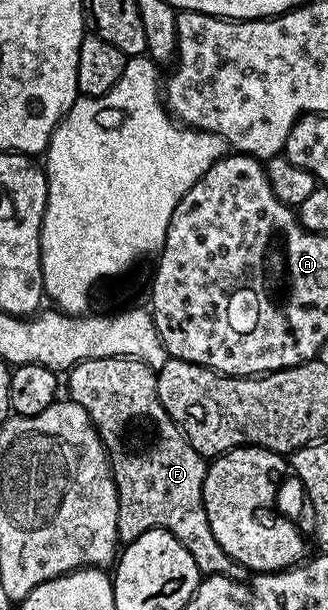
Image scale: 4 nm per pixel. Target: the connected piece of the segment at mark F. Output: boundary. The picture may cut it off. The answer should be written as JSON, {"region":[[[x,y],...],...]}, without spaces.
{"region":[[[99,358],[82,360],[67,371],[66,378],[67,397],[86,408],[100,434],[100,443],[108,454],[108,465],[112,467],[112,479],[118,492],[120,542],[133,542],[135,538],[142,536],[144,530],[169,530],[186,548],[186,552],[194,556],[194,564],[198,564],[201,575],[217,574],[235,582],[248,581],[248,569],[226,556],[226,552],[222,552],[222,544],[218,544],[218,540],[214,540],[214,532],[210,532],[210,520],[204,507],[206,459],[188,443],[188,437],[180,431],[166,408],[162,408],[162,400],[158,400],[156,371],[138,358]]]}

